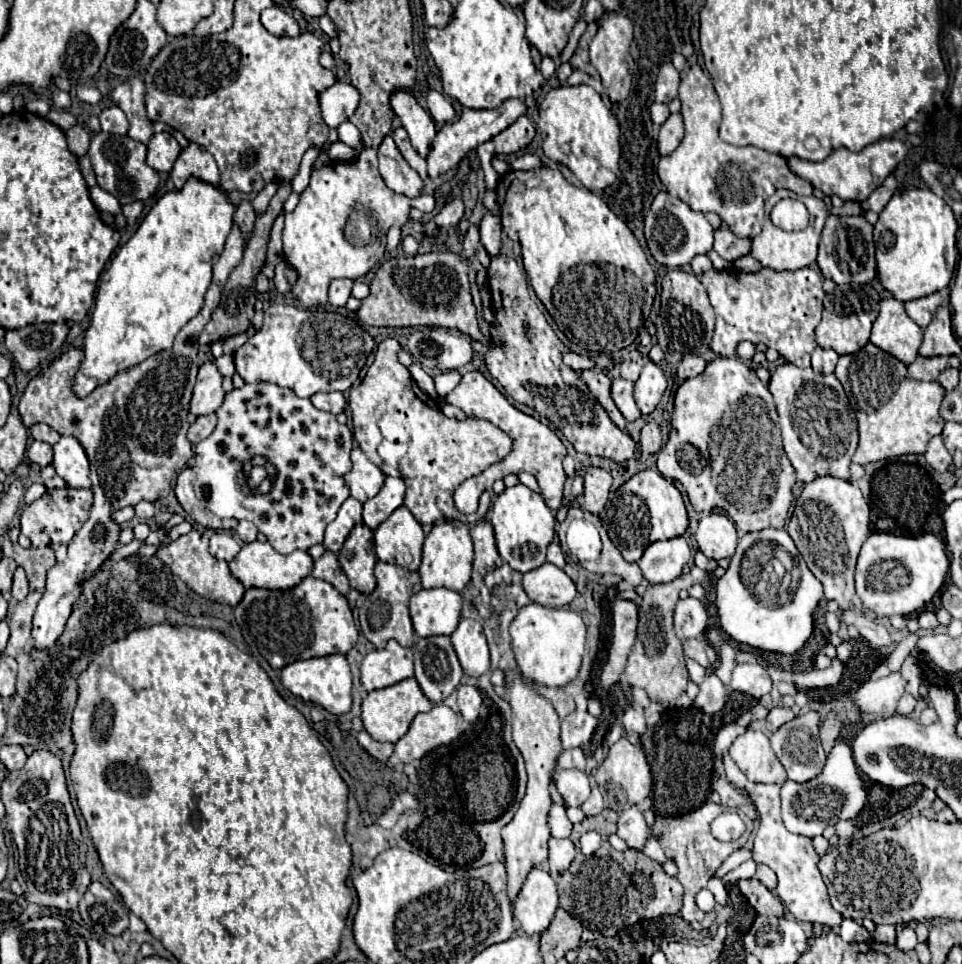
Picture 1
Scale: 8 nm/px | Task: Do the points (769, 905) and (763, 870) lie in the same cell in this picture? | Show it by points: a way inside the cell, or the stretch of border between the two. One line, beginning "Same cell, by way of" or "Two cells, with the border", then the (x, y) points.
Two cells, with the border (755, 877), (756, 879), (762, 881), (762, 883), (770, 891), (775, 892)

